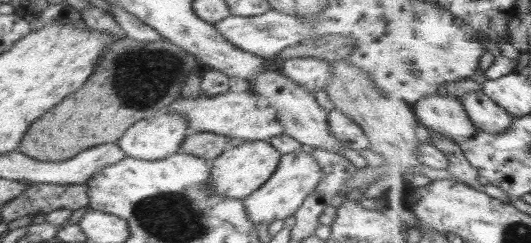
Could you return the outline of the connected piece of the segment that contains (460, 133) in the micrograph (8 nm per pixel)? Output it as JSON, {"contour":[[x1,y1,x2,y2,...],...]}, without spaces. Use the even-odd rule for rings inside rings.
{"contour":[[439,93,421,99,414,107,424,129,433,127,439,133,451,135,455,139,467,139,477,135,478,127,469,115,466,105,459,99]]}

